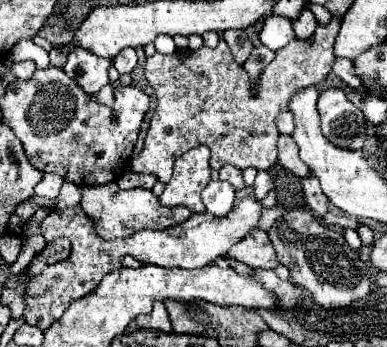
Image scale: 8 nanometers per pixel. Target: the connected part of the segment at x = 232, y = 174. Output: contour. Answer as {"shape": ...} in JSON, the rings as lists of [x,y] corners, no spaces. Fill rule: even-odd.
{"shape":[[[225,165],[225,167],[219,171],[219,179],[231,183],[237,191],[239,191],[239,189],[245,189],[243,173],[241,173],[241,169],[237,169],[237,167],[233,167],[233,165]]]}

